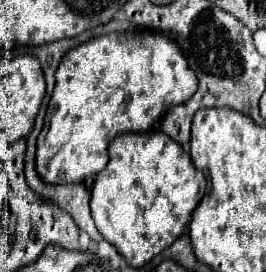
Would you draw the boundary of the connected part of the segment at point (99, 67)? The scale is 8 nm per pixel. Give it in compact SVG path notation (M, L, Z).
M151 30L111 32L69 50L57 68L55 80L57 84L49 100L45 126L37 138L35 156L37 172L47 184L71 184L95 178L109 160L107 146L115 136L123 132L147 132L167 112L167 108L183 104L197 88L197 76L189 68L187 60L183 60L179 46L167 34Z

